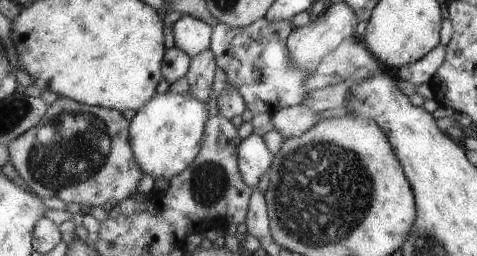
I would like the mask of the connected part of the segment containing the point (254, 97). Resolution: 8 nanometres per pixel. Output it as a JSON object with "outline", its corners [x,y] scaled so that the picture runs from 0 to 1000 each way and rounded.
{"outline":[[[556,66],[539,74],[514,109],[488,113],[459,86],[444,105],[438,188],[449,211],[455,262],[470,277],[474,320],[495,344],[495,355],[509,383],[518,430],[524,430],[530,449],[539,441],[570,449],[593,418],[627,410],[635,375],[648,359],[648,352],[637,355],[633,344],[635,316],[648,285],[644,277],[627,277],[608,242],[602,211],[600,148],[612,117],[610,74],[560,86]]]}

